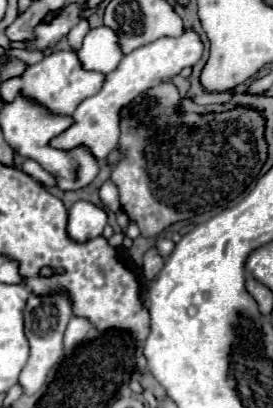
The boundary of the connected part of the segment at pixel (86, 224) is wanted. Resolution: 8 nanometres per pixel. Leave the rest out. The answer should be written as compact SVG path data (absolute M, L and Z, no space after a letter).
M79 200L69 208L69 218L67 218L67 236L73 242L87 242L97 236L101 236L103 228L107 224L107 214L103 208Z

